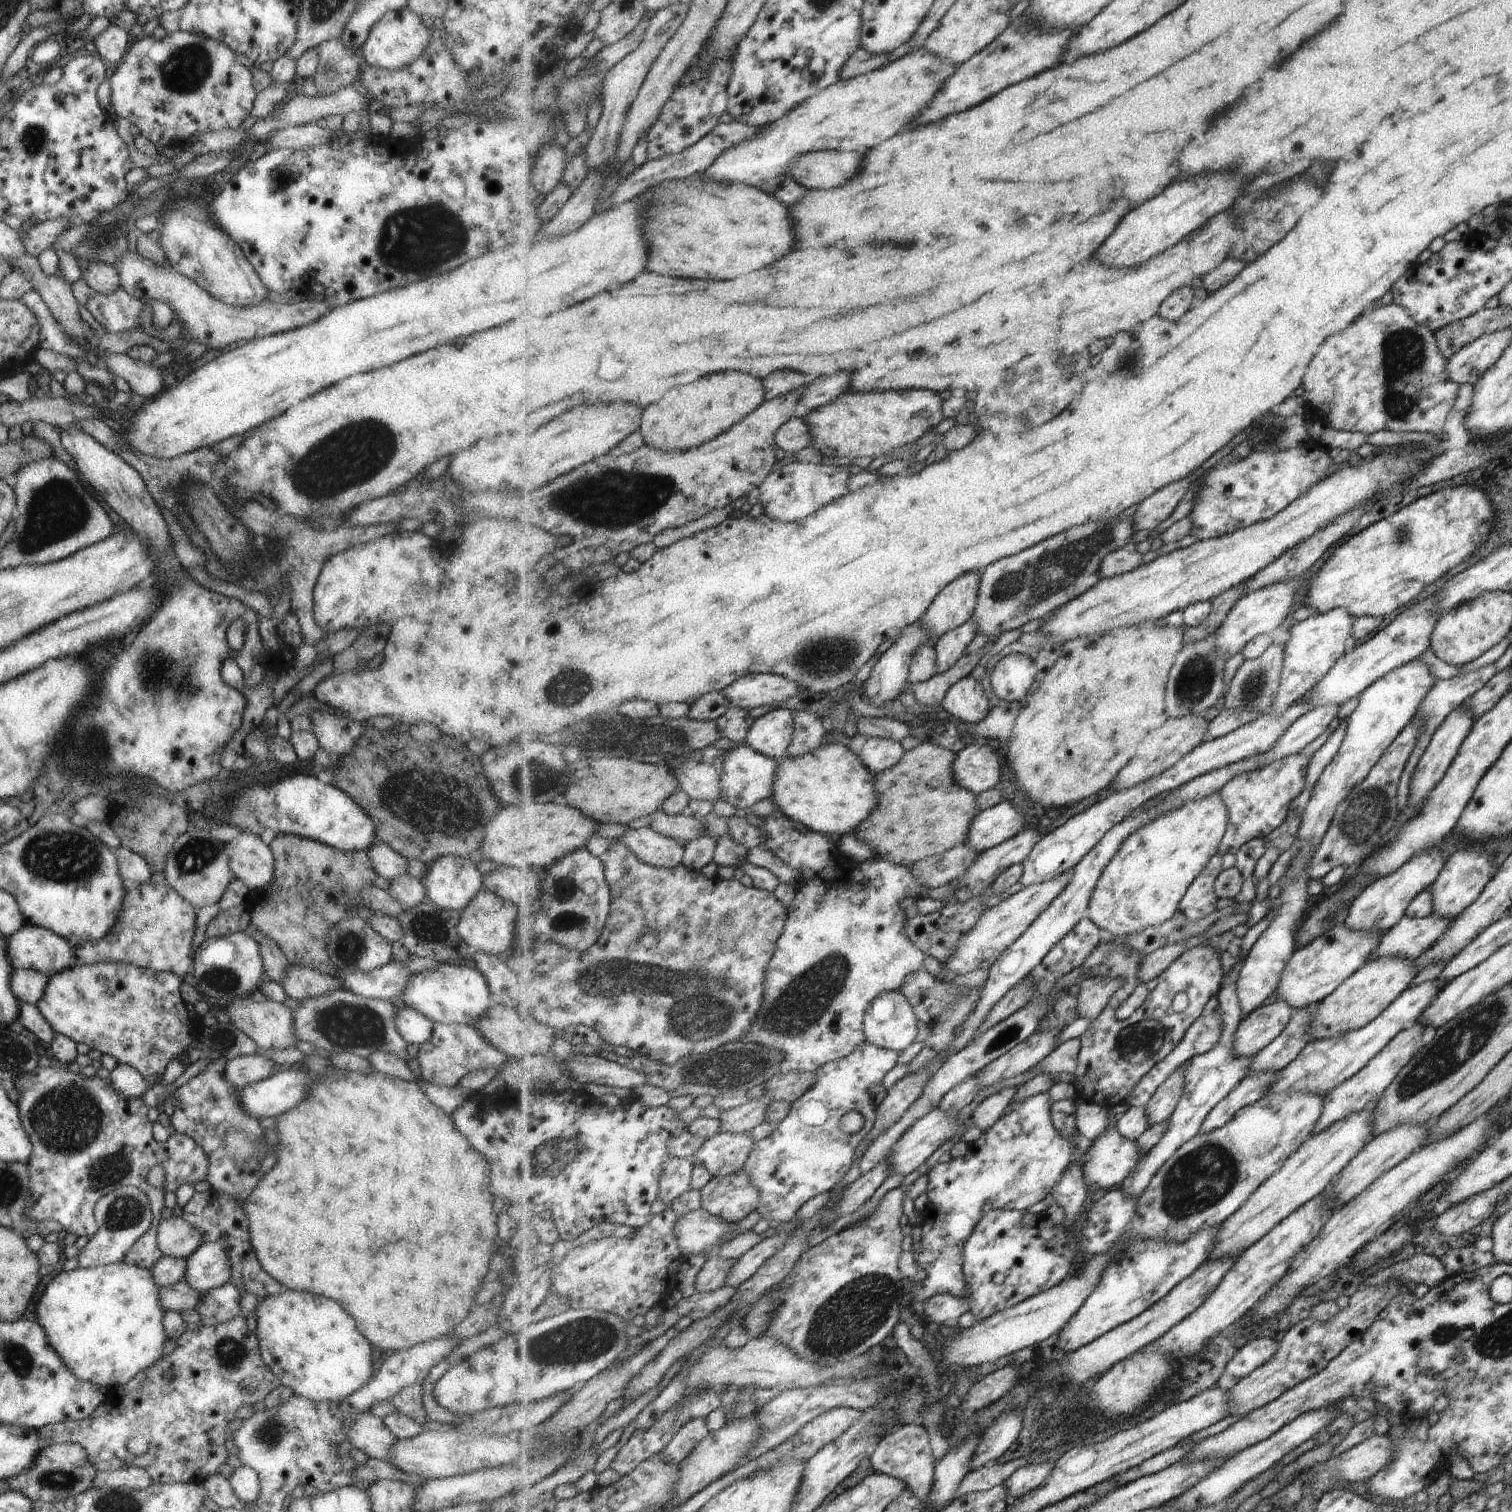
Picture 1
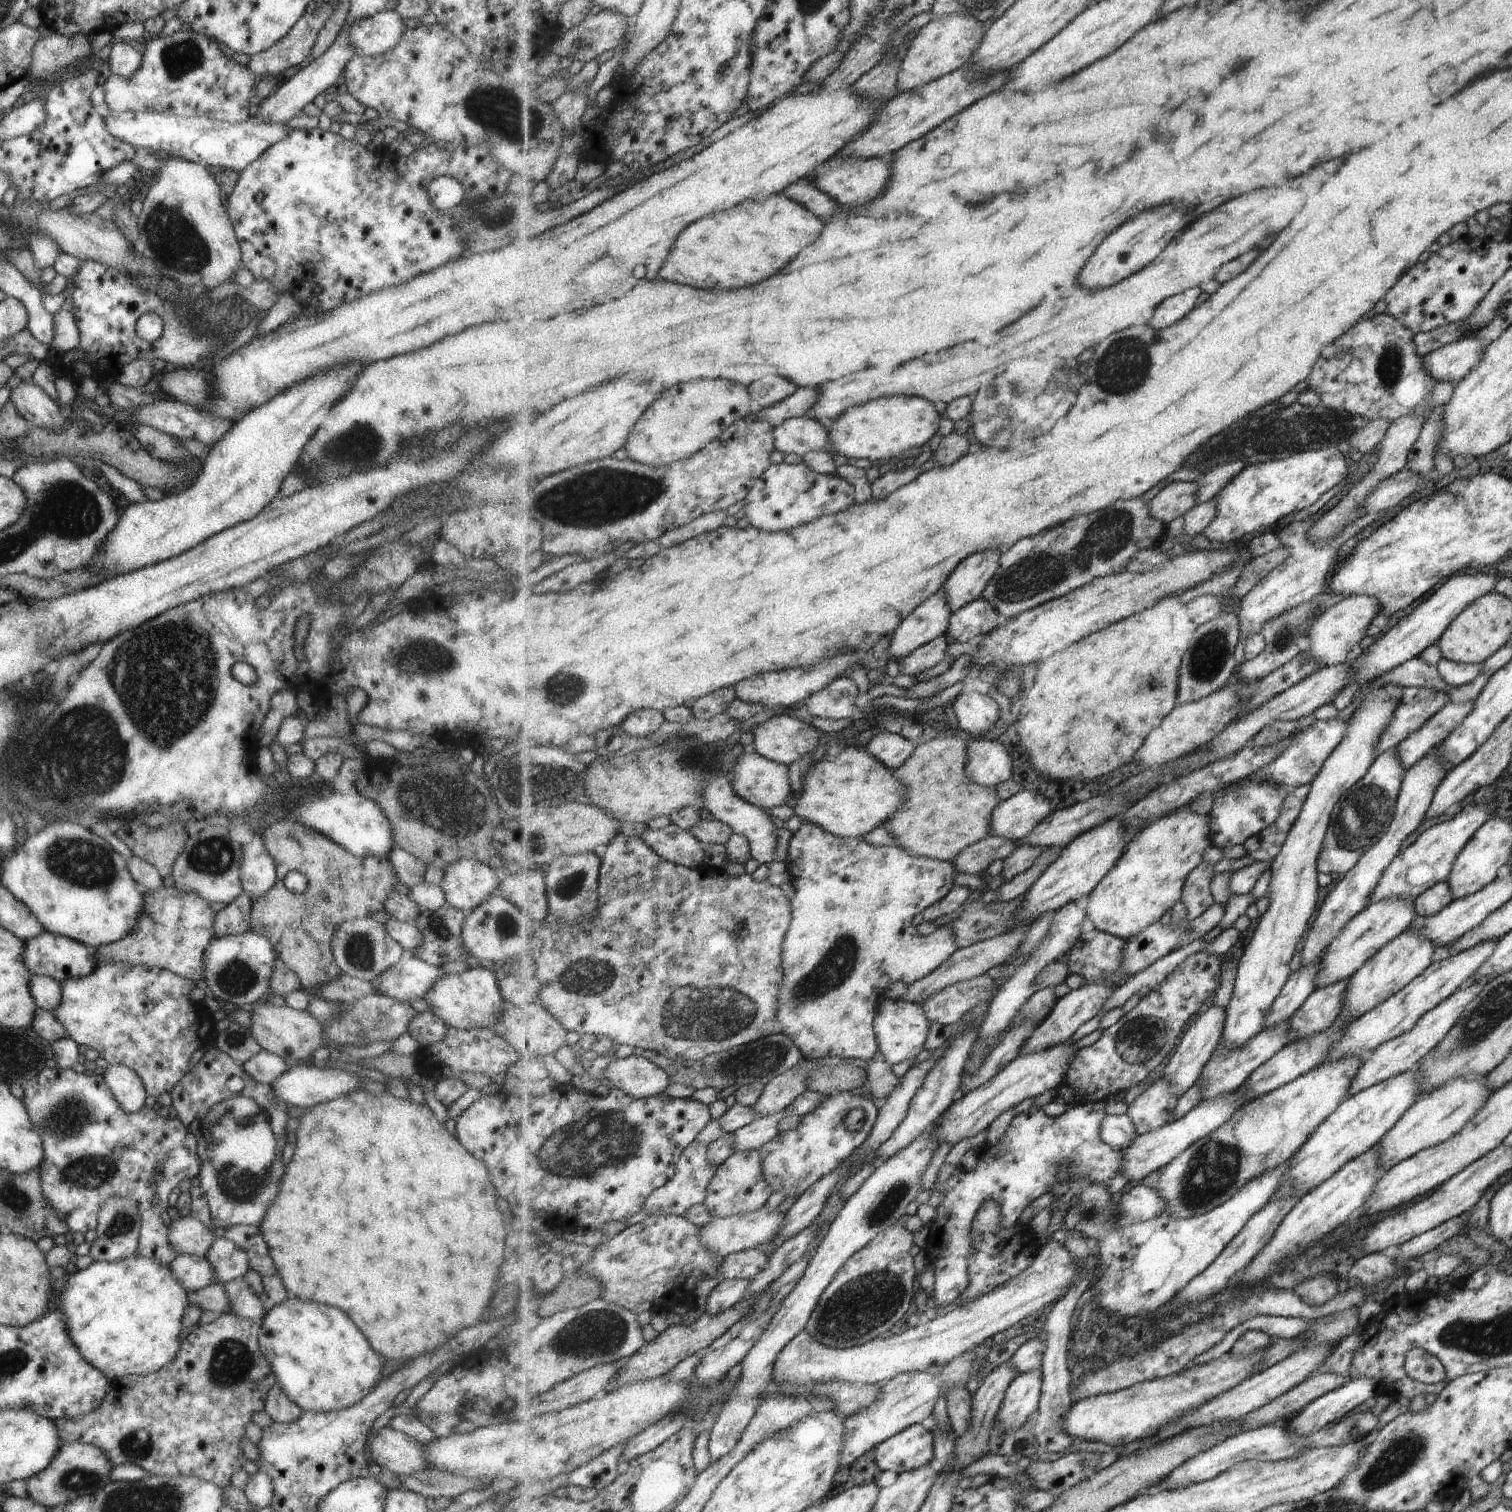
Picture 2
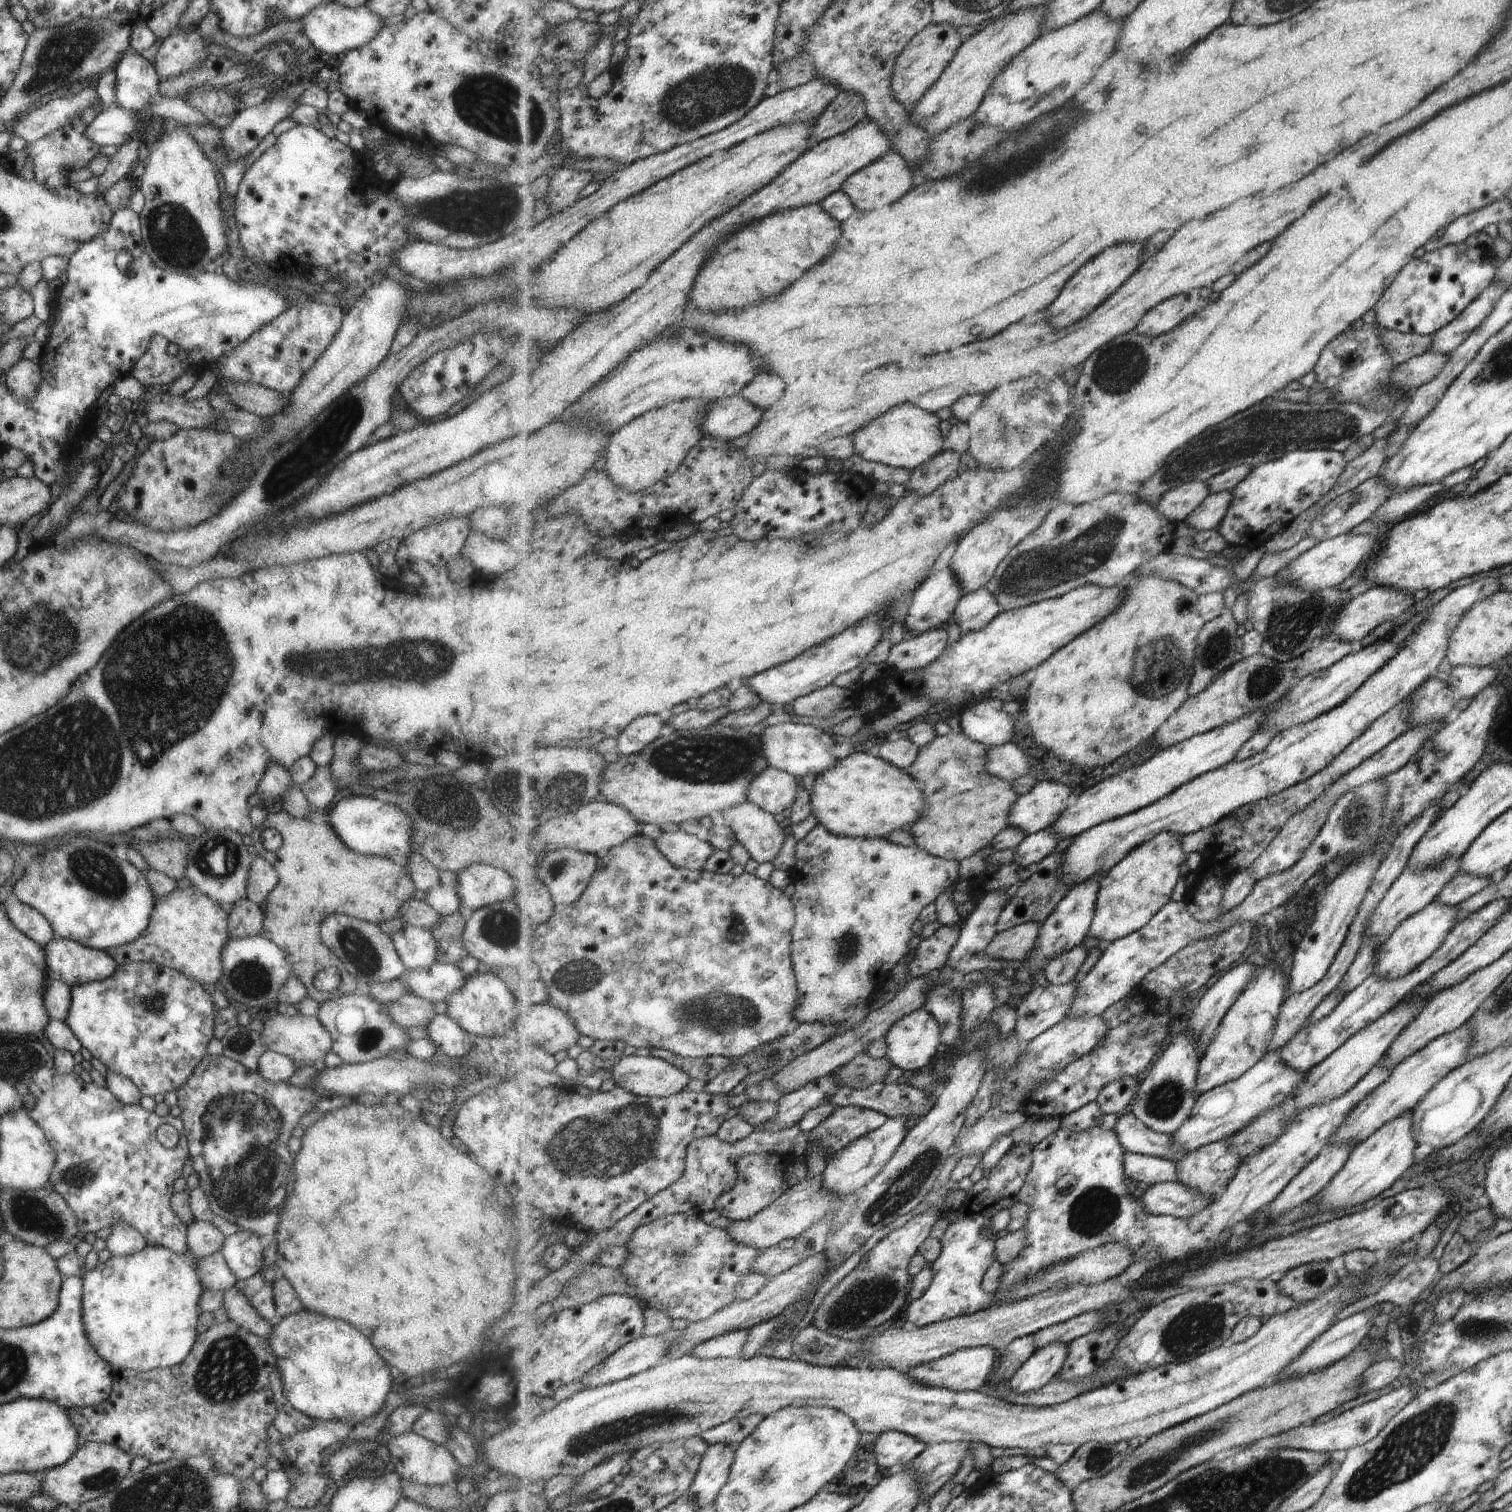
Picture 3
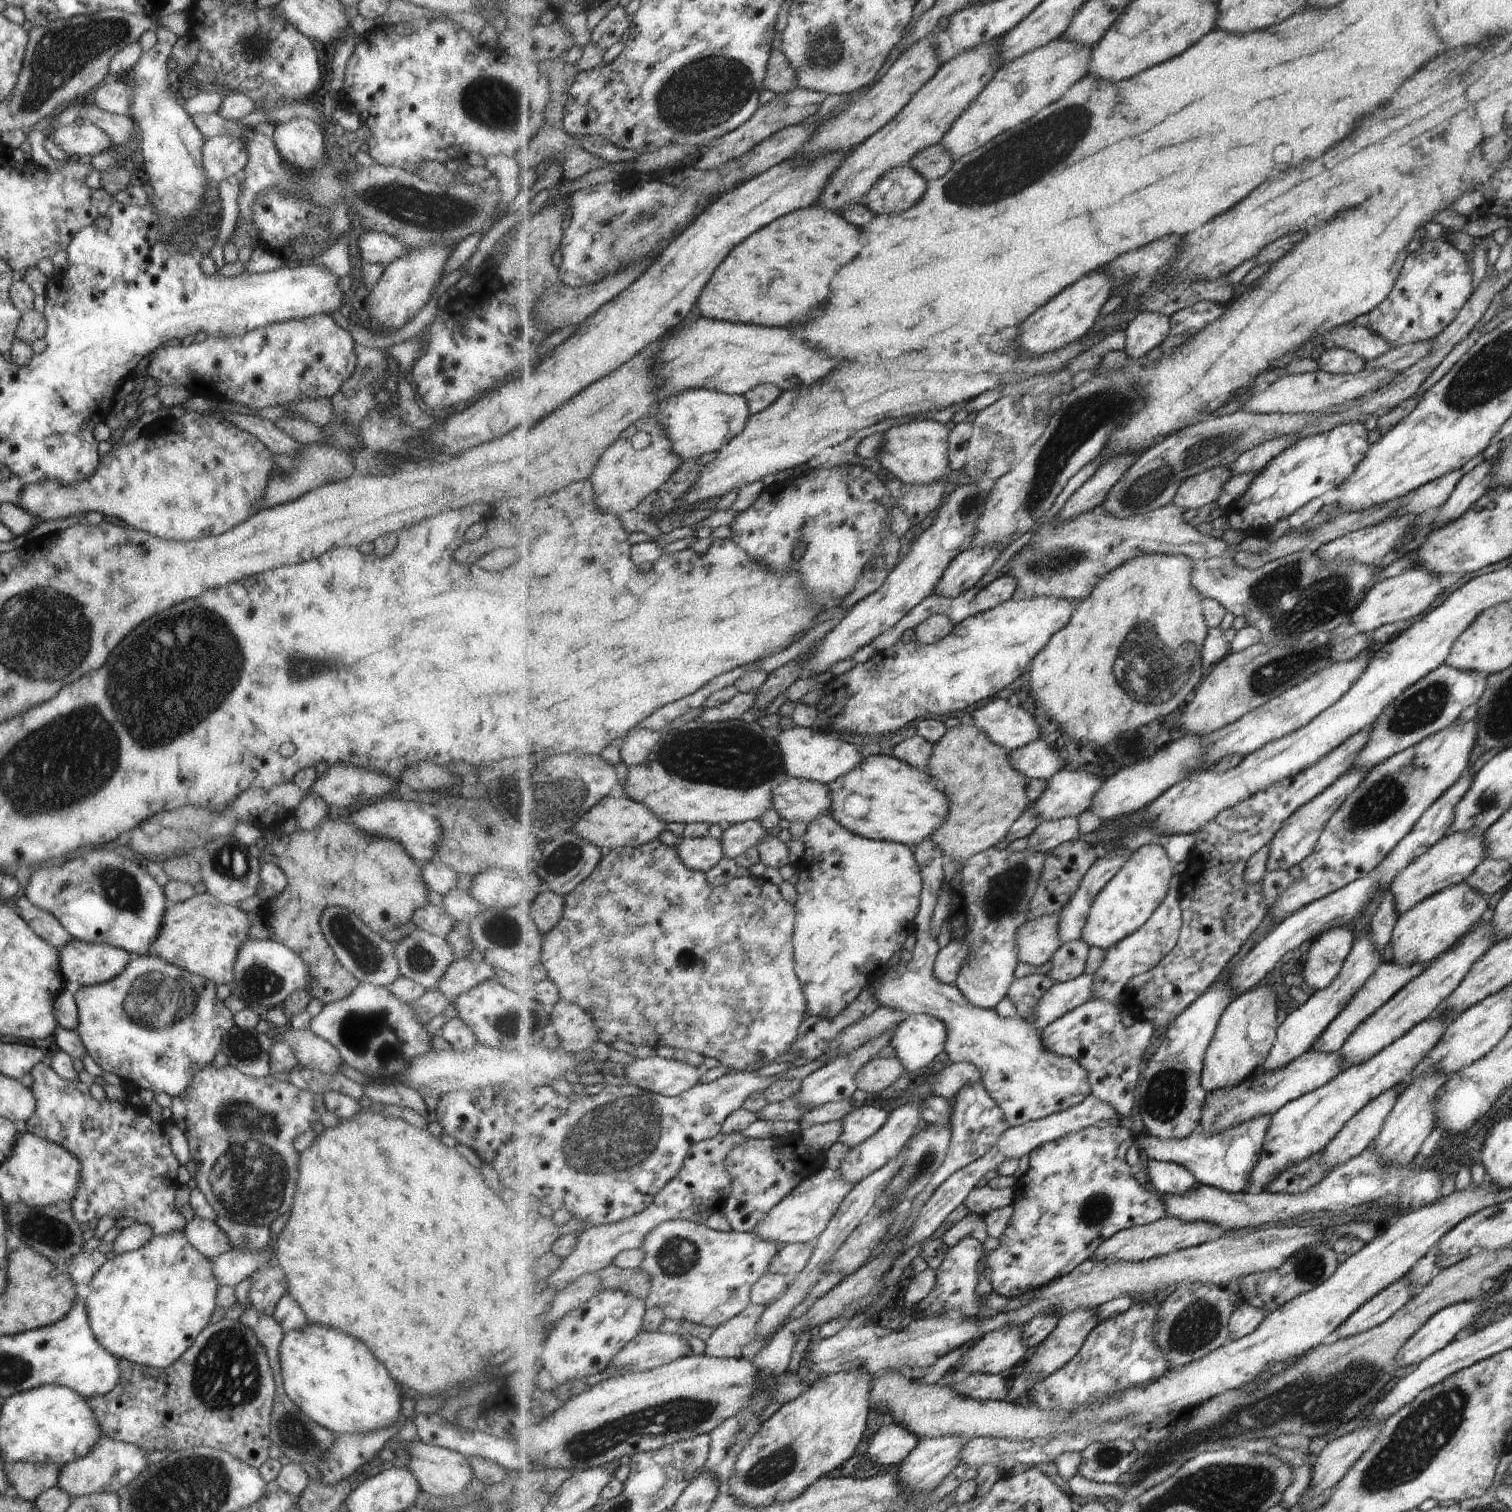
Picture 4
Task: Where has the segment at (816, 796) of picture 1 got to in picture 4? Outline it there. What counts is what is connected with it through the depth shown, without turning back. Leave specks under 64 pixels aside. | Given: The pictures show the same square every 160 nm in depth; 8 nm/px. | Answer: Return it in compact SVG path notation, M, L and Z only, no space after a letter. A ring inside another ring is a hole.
M871 755L828 786L831 806L829 814L859 836L880 841L895 841L904 845L916 845L926 841L946 819L950 809L948 798L942 793L943 784L933 784L933 778L898 758L887 755ZM859 794L869 803L869 814L855 818L847 814L845 803L849 796Z

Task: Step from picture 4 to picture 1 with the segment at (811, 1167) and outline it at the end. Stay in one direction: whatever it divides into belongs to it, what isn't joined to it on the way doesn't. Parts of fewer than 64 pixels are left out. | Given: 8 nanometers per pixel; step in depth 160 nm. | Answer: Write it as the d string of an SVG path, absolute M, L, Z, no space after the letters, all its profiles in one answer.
M745 1167L724 1177L713 1177L701 1192L702 1207L730 1223L747 1218L762 1205L761 1193L751 1184Z

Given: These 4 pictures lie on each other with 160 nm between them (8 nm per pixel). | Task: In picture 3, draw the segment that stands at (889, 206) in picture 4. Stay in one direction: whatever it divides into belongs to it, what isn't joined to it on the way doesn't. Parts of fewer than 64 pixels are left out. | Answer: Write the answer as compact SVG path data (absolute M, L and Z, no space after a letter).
M892 150L885 157L853 174L841 186L840 192L845 192L859 211L874 211L899 202L899 198L903 198L915 186L915 174L911 172L910 164L899 153Z

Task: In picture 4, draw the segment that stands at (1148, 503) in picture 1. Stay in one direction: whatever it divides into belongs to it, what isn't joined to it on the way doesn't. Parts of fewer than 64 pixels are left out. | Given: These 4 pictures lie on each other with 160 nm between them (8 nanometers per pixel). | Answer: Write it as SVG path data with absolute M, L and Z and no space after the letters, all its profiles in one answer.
M1218 467L1187 479L1178 490L1174 503L1182 509L1201 508L1216 502L1226 482L1233 477L1229 467Z

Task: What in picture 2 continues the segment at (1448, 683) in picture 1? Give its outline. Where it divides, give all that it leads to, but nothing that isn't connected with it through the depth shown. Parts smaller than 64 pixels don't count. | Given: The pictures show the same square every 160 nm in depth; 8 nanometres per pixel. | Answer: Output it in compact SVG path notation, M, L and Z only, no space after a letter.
M1404 687L1387 728L1375 744L1375 756L1397 746L1409 734L1417 732L1446 703L1450 703L1449 696L1441 690Z

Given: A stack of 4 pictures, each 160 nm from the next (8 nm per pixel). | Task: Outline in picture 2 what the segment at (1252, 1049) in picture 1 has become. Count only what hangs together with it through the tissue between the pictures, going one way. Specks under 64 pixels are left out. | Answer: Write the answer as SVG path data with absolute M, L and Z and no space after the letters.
M1435 749L1429 750L1411 768L1406 768L1400 783L1395 811L1388 822L1387 830L1365 854L1359 856L1357 864L1351 870L1347 870L1343 878L1326 894L1323 904L1319 906L1318 914L1315 914L1315 919L1311 922L1309 933L1306 935L1307 939L1303 944L1300 965L1297 970L1292 972L1282 994L1275 1000L1275 1006L1269 1010L1265 1029L1275 1028L1281 1022L1285 1022L1285 1018L1292 1018L1311 997L1315 990L1315 980L1313 978L1319 972L1319 958L1323 956L1323 952L1327 950L1331 940L1335 940L1339 936L1339 930L1343 930L1343 927L1351 918L1355 917L1355 914L1368 906L1367 902L1369 902L1371 890L1374 890L1375 884L1379 881L1379 876L1383 874L1383 870L1387 869L1391 860L1401 851L1407 836L1420 828L1421 818L1429 808L1433 792L1439 786L1439 782L1445 774L1443 762L1441 762L1441 758L1439 758L1439 754Z

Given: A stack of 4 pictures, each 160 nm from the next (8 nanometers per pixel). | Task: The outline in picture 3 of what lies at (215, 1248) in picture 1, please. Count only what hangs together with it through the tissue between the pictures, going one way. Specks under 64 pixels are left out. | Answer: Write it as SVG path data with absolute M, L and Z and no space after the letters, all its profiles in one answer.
M238 1229L237 1232L225 1235L223 1246L218 1252L221 1252L225 1264L239 1281L250 1278L261 1269L263 1249L261 1237Z

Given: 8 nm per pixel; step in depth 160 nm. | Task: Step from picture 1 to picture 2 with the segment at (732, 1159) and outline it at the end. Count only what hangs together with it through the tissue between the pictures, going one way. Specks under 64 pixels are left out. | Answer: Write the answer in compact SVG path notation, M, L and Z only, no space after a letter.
M788 1108L776 1115L769 1115L761 1120L755 1119L751 1124L737 1130L733 1133L735 1151L759 1151L762 1146L781 1132L780 1120L787 1116L789 1116Z

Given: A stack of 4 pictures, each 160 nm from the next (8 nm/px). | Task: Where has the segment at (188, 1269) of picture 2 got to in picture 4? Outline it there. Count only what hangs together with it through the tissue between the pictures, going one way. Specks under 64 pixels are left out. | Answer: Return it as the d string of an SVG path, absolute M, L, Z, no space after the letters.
M271 1244L256 1253L245 1253L241 1249L229 1249L211 1258L212 1273L218 1286L235 1287L255 1270L263 1268L270 1259Z

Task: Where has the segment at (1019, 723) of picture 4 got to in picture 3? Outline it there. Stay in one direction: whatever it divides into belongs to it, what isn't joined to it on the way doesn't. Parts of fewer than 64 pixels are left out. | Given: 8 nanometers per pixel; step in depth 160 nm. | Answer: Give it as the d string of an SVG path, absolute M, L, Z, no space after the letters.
M992 695L975 700L974 704L964 709L960 715L960 722L963 732L977 742L988 747L998 747L1009 742L1013 738L1015 726L1013 719L1015 716L1008 716L1003 710L1003 701Z

